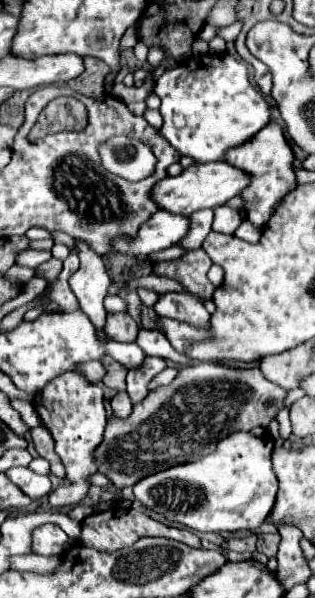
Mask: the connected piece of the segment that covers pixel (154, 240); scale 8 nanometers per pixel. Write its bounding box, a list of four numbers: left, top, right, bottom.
[112,210,190,256]

